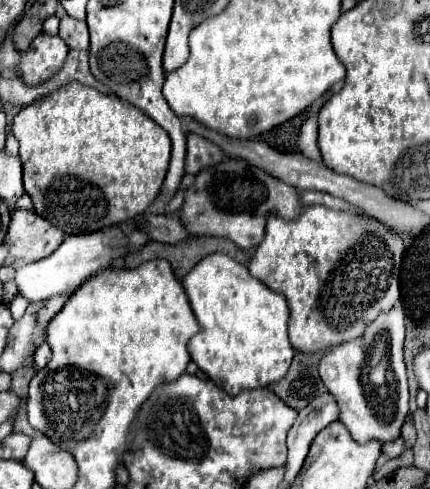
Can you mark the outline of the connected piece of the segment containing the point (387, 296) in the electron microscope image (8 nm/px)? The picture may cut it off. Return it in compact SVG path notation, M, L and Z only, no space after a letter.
M309 205L303 207L301 215L291 221L279 215L269 217L265 239L255 249L249 271L269 289L285 295L289 305L289 341L295 349L313 353L359 337L365 323L373 321L381 311L387 311L397 303L403 251L403 239L369 215L335 211L325 205Z

